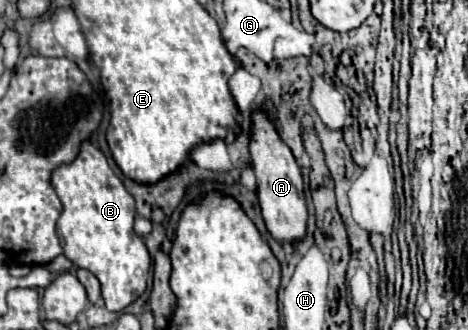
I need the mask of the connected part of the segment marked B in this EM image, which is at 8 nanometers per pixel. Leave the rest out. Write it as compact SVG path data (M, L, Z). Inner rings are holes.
M88 140L82 142L80 152L72 162L60 164L52 172L52 186L62 202L62 214L56 222L56 234L60 238L64 256L74 266L90 270L98 278L100 288L102 288L102 298L104 298L108 310L112 310L112 312L124 310L146 290L146 278L148 278L148 270L150 270L150 254L146 250L146 244L140 236L134 234L134 228L132 228L134 218L136 218L136 202L134 202L132 194L124 188L122 180L108 166L108 160L100 152L100 148L96 148Z

